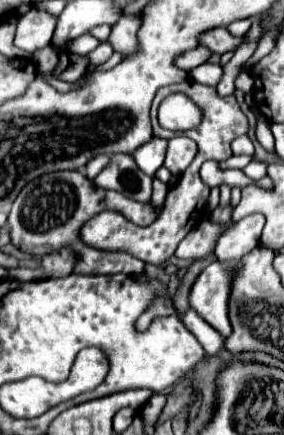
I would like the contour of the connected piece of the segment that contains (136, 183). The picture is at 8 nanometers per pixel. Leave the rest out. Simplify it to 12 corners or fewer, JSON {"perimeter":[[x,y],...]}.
{"perimeter":[[112,154],[94,184],[136,202],[152,196],[152,178],[130,154]]}

